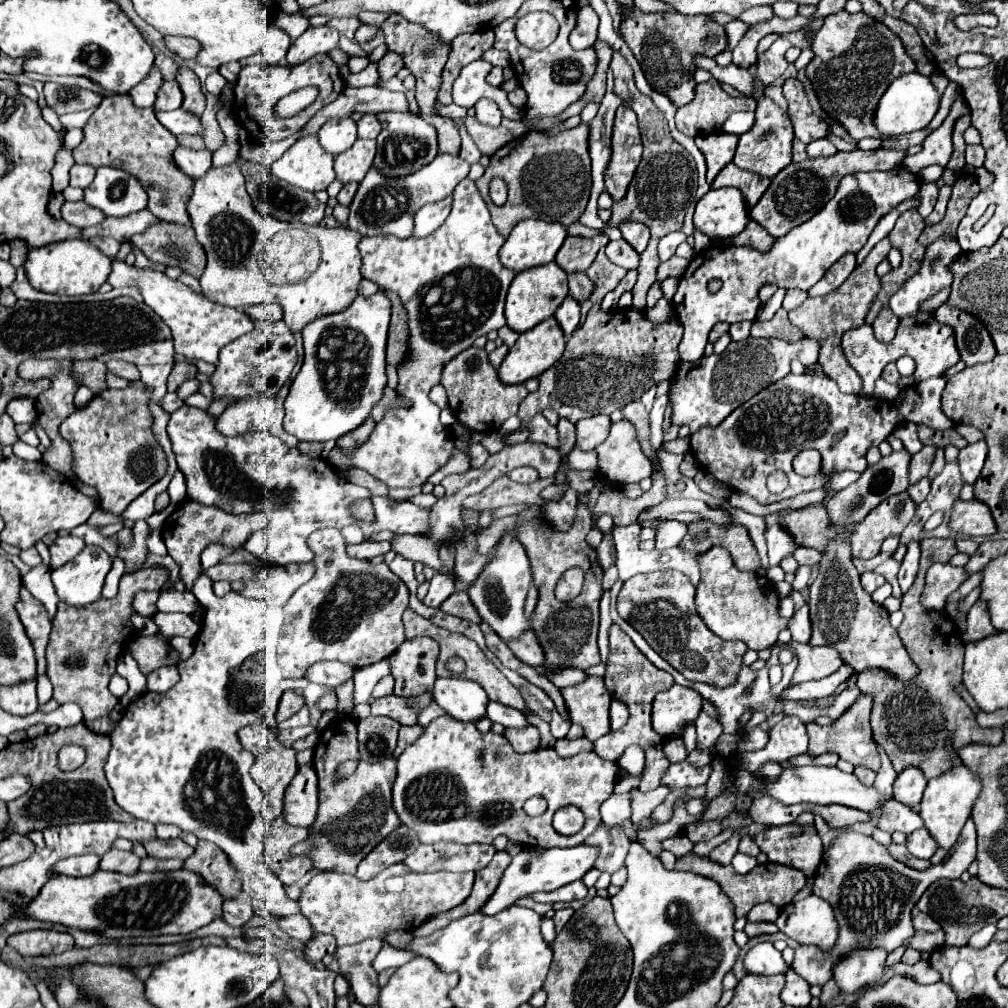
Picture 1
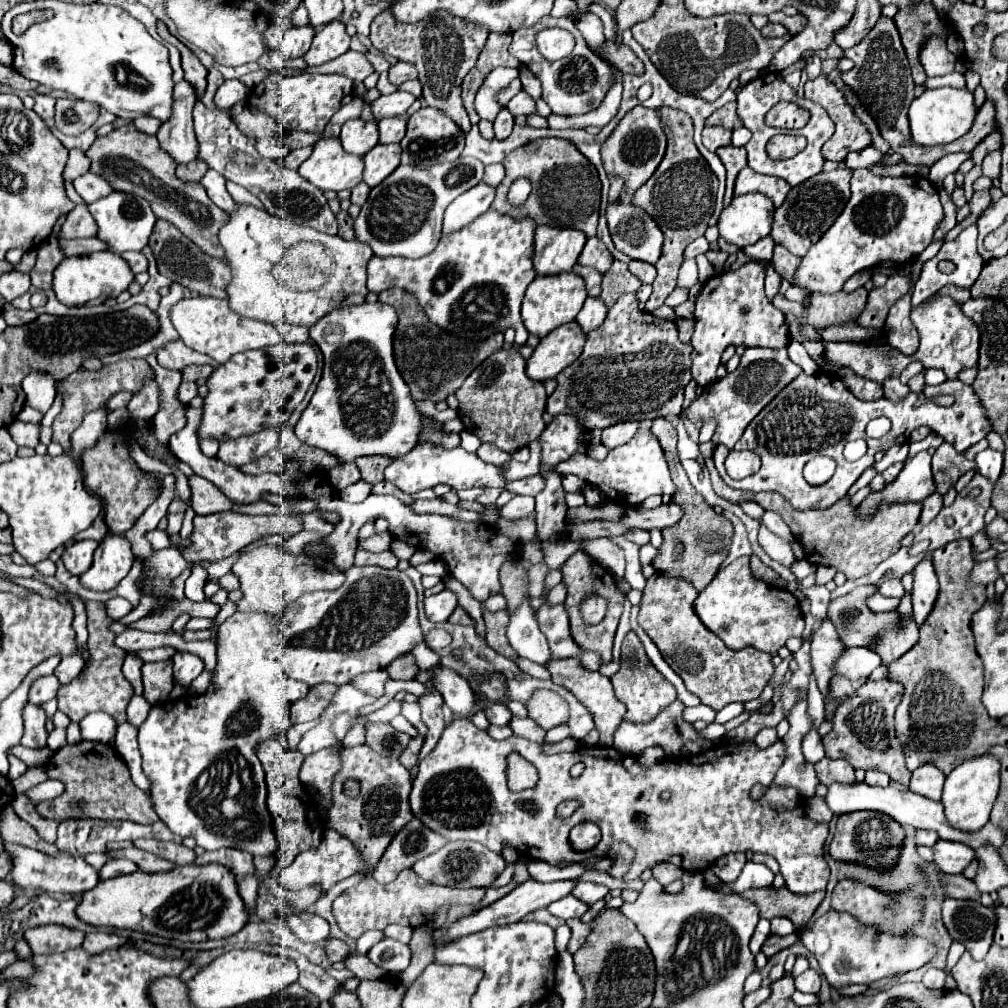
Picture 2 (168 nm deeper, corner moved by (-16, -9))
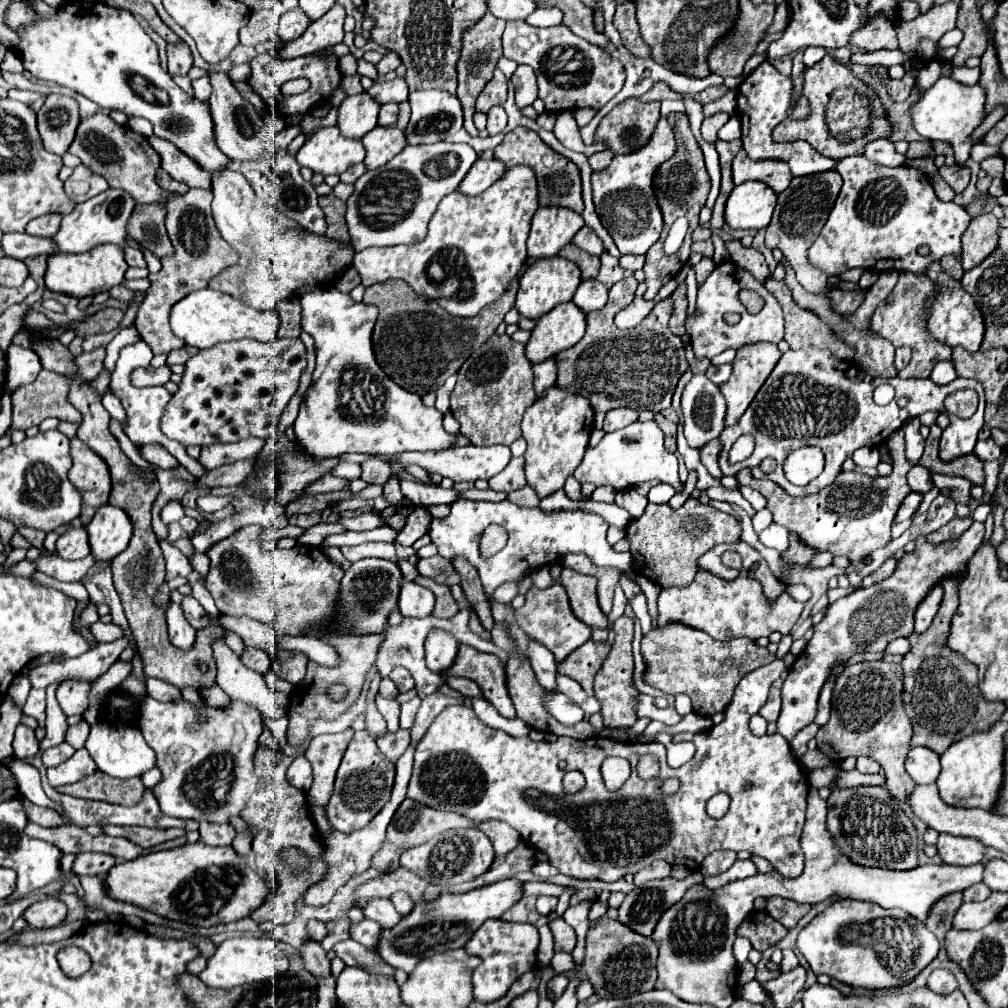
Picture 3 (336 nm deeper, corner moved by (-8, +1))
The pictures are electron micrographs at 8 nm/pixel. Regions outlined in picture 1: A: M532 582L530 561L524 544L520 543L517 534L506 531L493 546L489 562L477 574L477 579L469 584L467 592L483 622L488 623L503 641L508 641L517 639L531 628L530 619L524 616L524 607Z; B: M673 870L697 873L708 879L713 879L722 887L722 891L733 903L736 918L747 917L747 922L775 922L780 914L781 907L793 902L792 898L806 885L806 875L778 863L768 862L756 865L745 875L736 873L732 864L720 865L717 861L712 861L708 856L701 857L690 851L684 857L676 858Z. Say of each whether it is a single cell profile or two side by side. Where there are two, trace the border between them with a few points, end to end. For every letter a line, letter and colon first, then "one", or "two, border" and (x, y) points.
A: one
B: two, border (780, 908), (769, 901), (760, 902), (746, 915)

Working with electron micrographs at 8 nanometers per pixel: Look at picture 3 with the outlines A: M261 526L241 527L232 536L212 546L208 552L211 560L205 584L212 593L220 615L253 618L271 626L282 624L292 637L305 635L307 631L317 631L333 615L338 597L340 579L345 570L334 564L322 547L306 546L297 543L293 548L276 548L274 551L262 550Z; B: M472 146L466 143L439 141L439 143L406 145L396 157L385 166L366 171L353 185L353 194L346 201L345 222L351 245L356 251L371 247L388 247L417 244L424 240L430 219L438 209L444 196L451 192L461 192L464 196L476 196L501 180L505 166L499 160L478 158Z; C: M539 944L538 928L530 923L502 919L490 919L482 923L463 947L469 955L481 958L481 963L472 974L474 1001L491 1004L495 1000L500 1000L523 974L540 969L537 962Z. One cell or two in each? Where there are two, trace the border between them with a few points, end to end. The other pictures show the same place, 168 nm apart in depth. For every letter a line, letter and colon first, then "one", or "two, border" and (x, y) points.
A: one
B: two, border (478, 158), (459, 182), (457, 190)
C: one

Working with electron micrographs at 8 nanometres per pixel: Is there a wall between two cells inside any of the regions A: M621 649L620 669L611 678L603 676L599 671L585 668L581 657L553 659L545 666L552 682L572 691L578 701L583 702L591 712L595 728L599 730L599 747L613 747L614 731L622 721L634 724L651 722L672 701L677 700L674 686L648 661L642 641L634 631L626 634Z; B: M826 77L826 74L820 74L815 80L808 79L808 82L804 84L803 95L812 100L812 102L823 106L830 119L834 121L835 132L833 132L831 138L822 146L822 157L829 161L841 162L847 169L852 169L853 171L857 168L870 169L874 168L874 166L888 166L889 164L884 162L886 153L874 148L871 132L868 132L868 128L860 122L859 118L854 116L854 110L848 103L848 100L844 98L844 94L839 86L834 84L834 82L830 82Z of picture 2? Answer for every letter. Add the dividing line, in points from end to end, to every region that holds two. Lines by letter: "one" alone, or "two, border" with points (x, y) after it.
A: two, border (610, 678), (609, 682), (613, 689), (613, 694), (624, 706), (623, 720)
B: two, border (872, 145), (867, 145), (857, 151), (853, 150), (845, 158), (844, 163)

